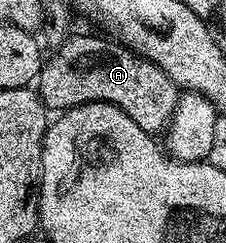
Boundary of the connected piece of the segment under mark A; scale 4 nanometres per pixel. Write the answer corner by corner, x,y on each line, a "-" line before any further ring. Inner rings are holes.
72,36
65,37
55,47
56,55
49,57
40,70
38,93
49,111
72,110
87,102
109,102
122,108
147,134
156,136
168,129
182,94
162,68
107,37

